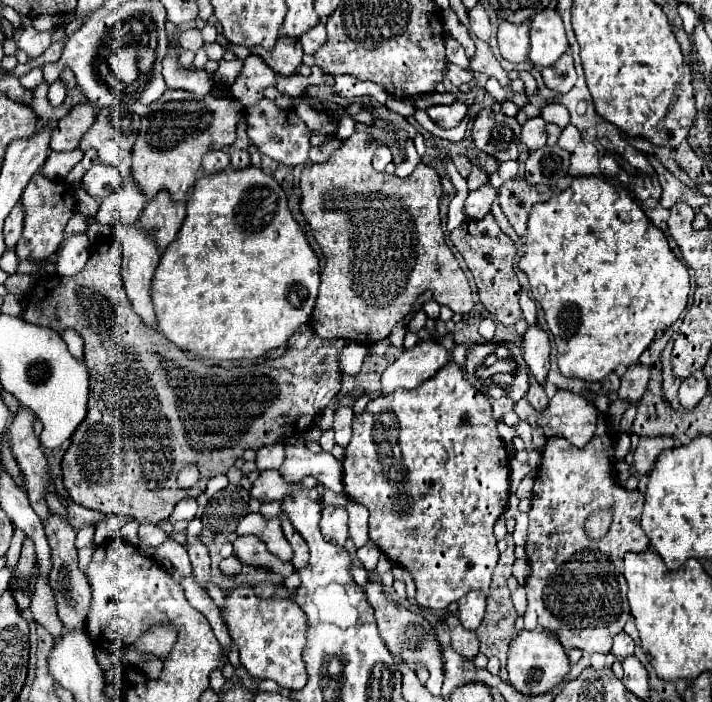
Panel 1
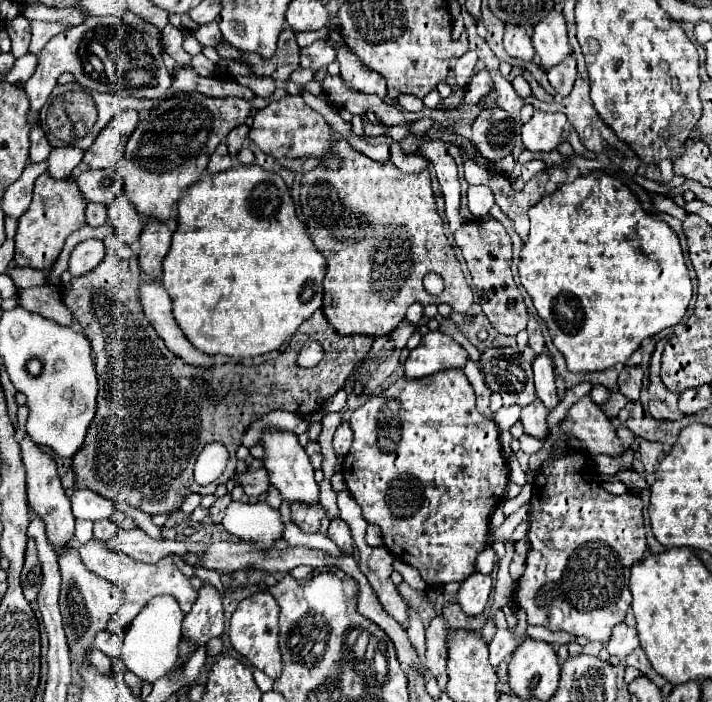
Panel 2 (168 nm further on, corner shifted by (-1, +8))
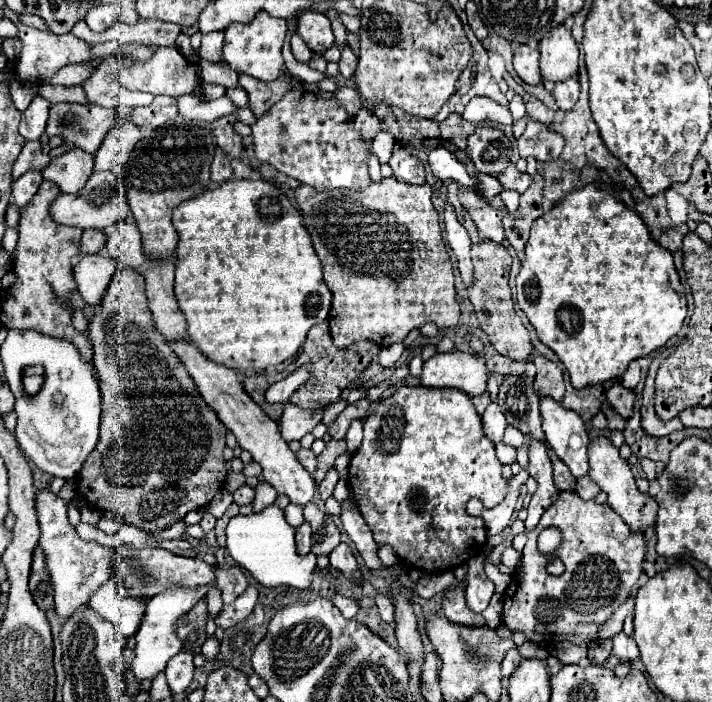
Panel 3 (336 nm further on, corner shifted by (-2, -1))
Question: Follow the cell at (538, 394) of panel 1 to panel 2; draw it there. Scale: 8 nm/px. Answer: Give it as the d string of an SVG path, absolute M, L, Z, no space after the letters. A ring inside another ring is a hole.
M535 399L535 403L523 407L521 423L523 423L525 435L535 437L535 439L547 439L547 435L549 435L547 409L543 407L543 403L539 403L539 399Z

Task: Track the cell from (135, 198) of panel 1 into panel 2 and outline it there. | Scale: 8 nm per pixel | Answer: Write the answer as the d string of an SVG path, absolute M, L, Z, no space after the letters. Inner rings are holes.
M117 197L111 207L107 207L108 223L113 226L113 231L127 243L131 245L137 241L137 237L143 231L141 215L131 207L131 203L125 197Z

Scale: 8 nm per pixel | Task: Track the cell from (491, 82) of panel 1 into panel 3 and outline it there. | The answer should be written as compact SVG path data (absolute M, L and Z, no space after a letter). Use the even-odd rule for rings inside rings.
M472 98L466 108L464 108L464 114L462 118L468 120L468 122L482 122L482 120L496 120L500 124L512 124L512 120L504 120L504 110L502 106L498 106L494 100L490 98Z

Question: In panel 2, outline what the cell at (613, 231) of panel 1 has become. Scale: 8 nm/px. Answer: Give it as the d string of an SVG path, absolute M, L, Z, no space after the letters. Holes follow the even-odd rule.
M591 171L587 175L579 175L575 181L561 185L553 195L543 197L535 207L531 207L529 217L531 217L531 231L529 231L529 237L527 237L527 241L521 249L521 255L519 255L519 279L521 279L521 285L525 287L525 291L529 293L529 297L533 299L537 315L545 321L555 347L565 355L569 371L573 371L573 373L605 371L609 367L615 367L617 363L625 365L627 359L631 357L631 353L639 349L639 345L645 337L653 337L659 331L673 327L683 319L693 293L691 293L689 271L685 267L685 259L683 259L683 253L679 247L679 239L677 239L675 231L665 221L655 219L647 211L643 211L639 199L619 179L615 179L603 171Z

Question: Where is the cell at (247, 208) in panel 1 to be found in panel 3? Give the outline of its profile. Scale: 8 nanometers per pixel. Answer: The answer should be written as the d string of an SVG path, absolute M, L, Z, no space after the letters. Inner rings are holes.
M228 180L216 190L206 190L176 206L172 222L180 236L174 294L184 312L190 340L206 358L232 370L278 366L290 360L304 344L306 332L328 316L332 294L322 278L322 264L302 226L300 212L278 186L266 180Z

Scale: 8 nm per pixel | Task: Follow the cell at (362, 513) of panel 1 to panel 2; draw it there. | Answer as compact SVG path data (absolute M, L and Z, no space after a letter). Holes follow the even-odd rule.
M371 523L371 525L367 527L365 541L367 541L371 547L383 547L383 539L381 539L381 531L379 531L379 527L375 527L375 525Z

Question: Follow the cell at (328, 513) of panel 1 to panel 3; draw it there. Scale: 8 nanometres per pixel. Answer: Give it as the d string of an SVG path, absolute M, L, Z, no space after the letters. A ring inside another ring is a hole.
M340 542L330 554L330 568L334 570L340 570L344 576L352 578L352 580L360 580L360 568L358 568L358 562L352 554L352 548L346 544L346 542Z

